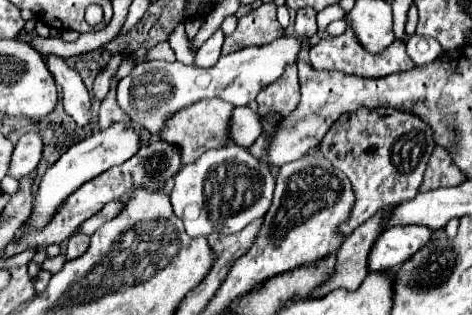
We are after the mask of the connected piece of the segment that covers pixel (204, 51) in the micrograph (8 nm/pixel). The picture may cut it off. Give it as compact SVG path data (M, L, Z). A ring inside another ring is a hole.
M219 28L219 30L195 52L195 62L193 62L193 64L197 64L199 68L203 68L203 66L215 66L217 60L219 60L219 56L221 56L223 38L225 38L225 34L223 34L223 30Z

